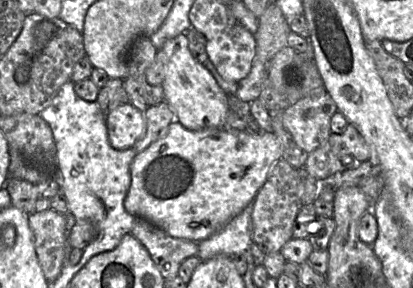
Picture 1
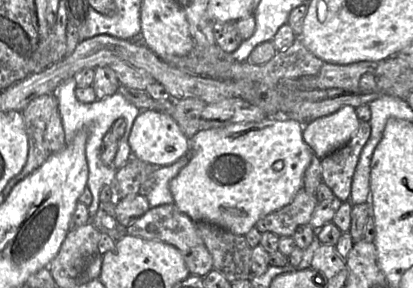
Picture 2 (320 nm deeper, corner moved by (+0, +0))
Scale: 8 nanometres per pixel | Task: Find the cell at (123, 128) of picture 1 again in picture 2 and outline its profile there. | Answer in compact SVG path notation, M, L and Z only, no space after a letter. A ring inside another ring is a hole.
M141 110L128 137L131 156L154 166L175 163L189 150L188 138L170 116L156 110Z

